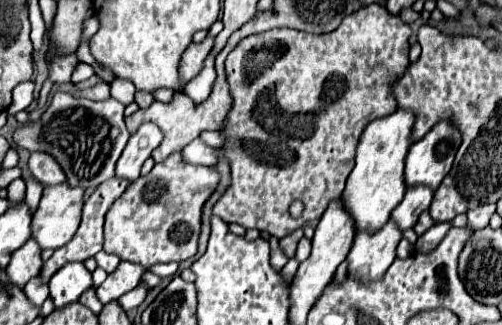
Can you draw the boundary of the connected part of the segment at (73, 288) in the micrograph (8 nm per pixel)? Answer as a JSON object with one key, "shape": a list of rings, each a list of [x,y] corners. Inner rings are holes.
{"shape":[[[82,262],[66,264],[50,278],[50,298],[54,308],[64,308],[72,302],[78,302],[80,294],[90,286],[92,274],[84,268]]]}

